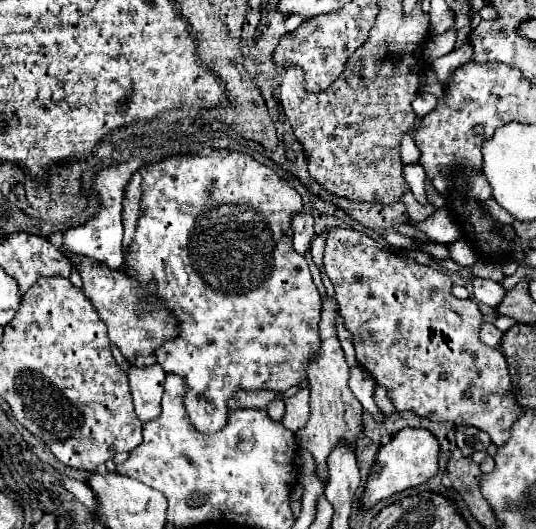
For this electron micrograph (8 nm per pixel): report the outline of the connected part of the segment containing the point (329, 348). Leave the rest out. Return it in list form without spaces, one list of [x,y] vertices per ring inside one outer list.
[[[323,296],[321,302],[323,302],[321,322],[319,322],[321,344],[319,344],[319,350],[311,356],[309,366],[307,366],[307,382],[309,382],[309,390],[311,390],[311,398],[309,398],[311,416],[309,416],[307,426],[297,432],[297,438],[299,438],[299,446],[313,454],[313,458],[317,462],[317,474],[321,476],[321,480],[327,482],[327,454],[335,448],[335,442],[339,442],[339,438],[351,438],[351,446],[355,446],[357,434],[361,430],[363,408],[359,406],[359,400],[351,394],[349,384],[347,384],[349,366],[345,362],[343,350],[341,350],[339,338],[337,338],[335,302],[329,296]]]

